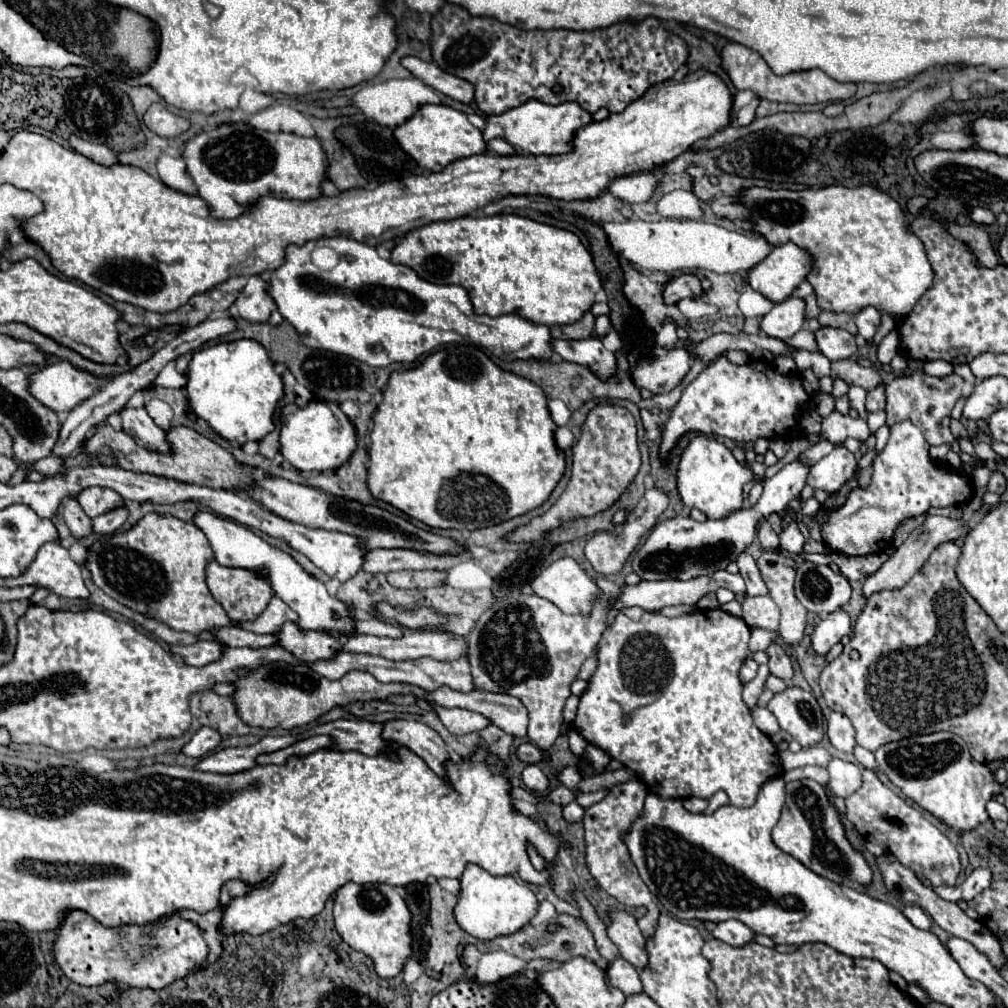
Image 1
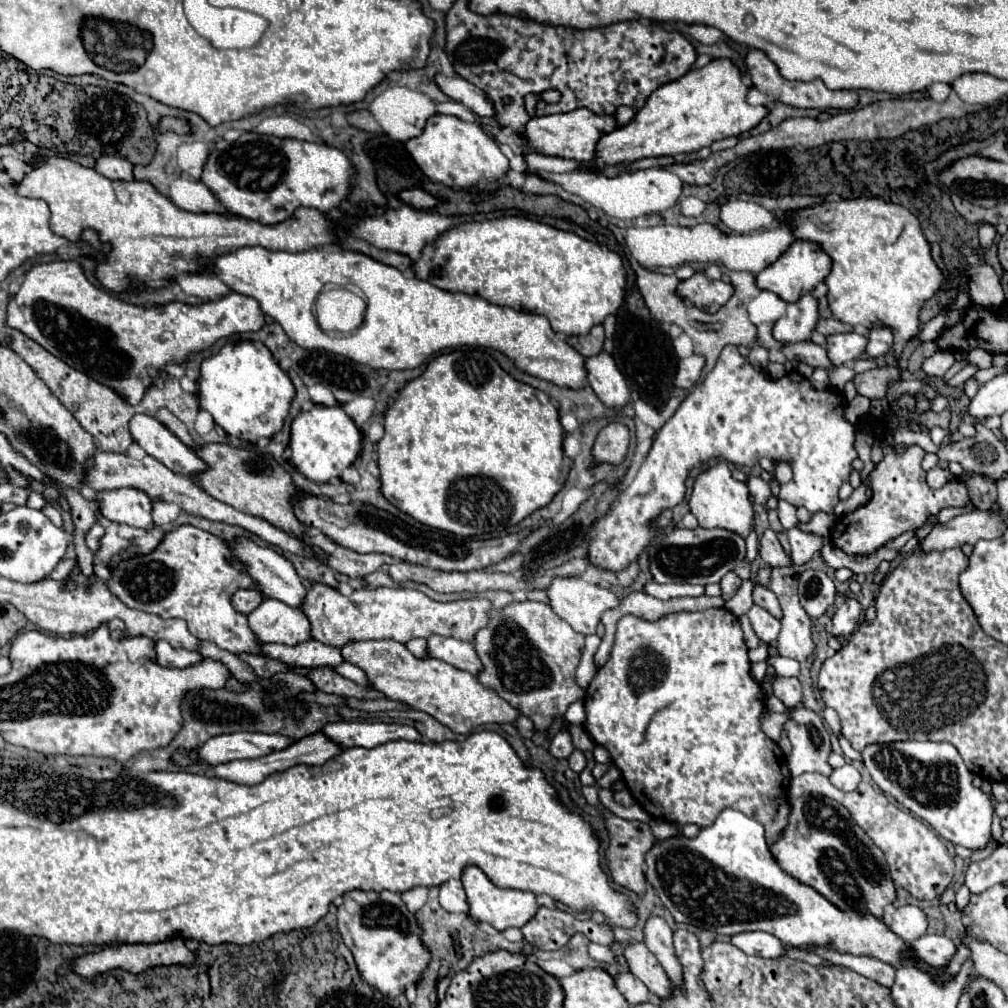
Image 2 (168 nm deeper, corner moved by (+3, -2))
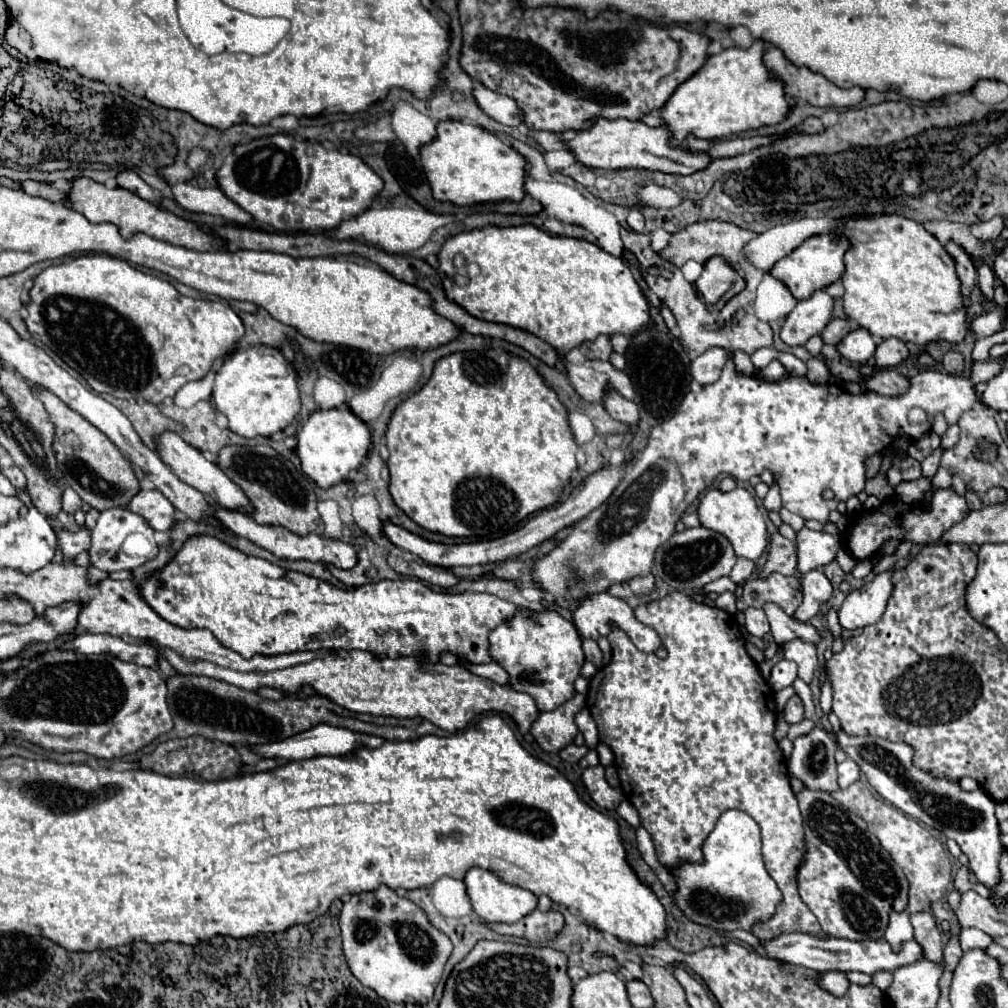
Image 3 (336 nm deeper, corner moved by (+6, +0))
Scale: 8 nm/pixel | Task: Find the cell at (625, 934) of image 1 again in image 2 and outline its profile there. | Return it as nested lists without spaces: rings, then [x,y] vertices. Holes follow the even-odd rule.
[[[630,943],[624,947],[624,957],[630,965],[630,971],[650,989],[652,995],[658,999],[666,999],[672,995],[672,983],[656,961],[656,957],[648,951],[644,943]]]

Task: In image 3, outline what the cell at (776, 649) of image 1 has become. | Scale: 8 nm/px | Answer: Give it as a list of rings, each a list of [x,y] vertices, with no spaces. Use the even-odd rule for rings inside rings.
[[[793,695],[787,703],[785,703],[785,709],[783,709],[783,717],[787,723],[799,723],[803,719],[803,701]]]

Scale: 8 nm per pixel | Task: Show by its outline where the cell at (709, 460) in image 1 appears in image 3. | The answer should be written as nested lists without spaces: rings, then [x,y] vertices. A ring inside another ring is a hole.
[[[715,487],[707,489],[699,501],[697,515],[699,515],[699,521],[703,527],[725,535],[733,543],[737,557],[747,557],[747,559],[755,561],[767,547],[767,529],[765,529],[763,515],[757,509],[751,493],[743,487],[735,487],[733,491],[721,491]]]

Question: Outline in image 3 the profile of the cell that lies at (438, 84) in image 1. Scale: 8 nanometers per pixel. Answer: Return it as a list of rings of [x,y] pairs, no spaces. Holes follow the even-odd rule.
[[[475,87],[473,97],[475,97],[479,109],[483,113],[487,113],[491,119],[495,119],[497,123],[513,125],[513,127],[523,123],[523,113],[519,111],[517,103],[511,97],[495,93],[495,91],[485,89],[485,87]]]

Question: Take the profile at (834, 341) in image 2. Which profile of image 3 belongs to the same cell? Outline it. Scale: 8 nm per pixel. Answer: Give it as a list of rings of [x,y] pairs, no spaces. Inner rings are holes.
[[[859,327],[841,339],[841,345],[837,345],[837,351],[841,357],[853,363],[865,363],[875,353],[875,341],[867,329]]]

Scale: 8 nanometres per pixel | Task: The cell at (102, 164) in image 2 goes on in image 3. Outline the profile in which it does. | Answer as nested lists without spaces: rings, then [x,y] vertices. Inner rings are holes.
[[[125,169],[125,171],[119,171],[117,173],[117,185],[133,191],[135,195],[139,195],[145,201],[159,203],[159,197],[153,193],[153,189],[135,171],[131,171],[131,169]]]

